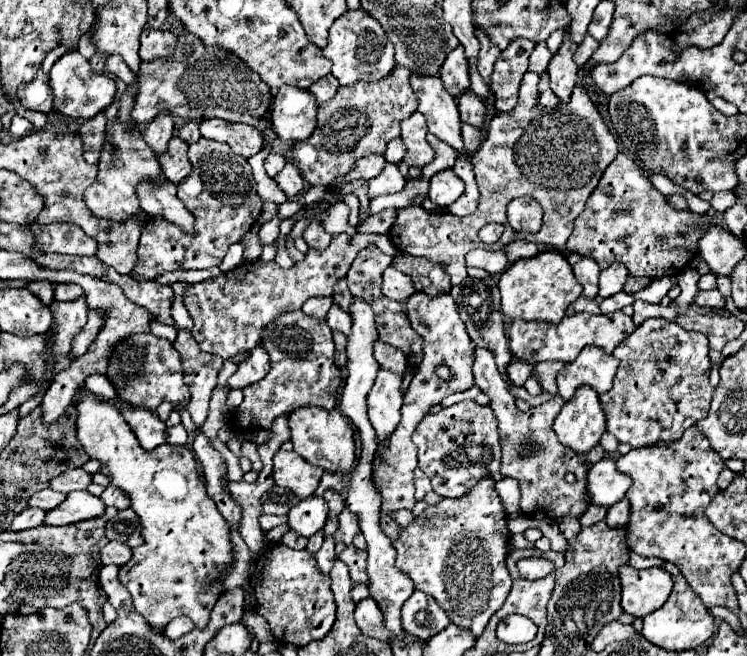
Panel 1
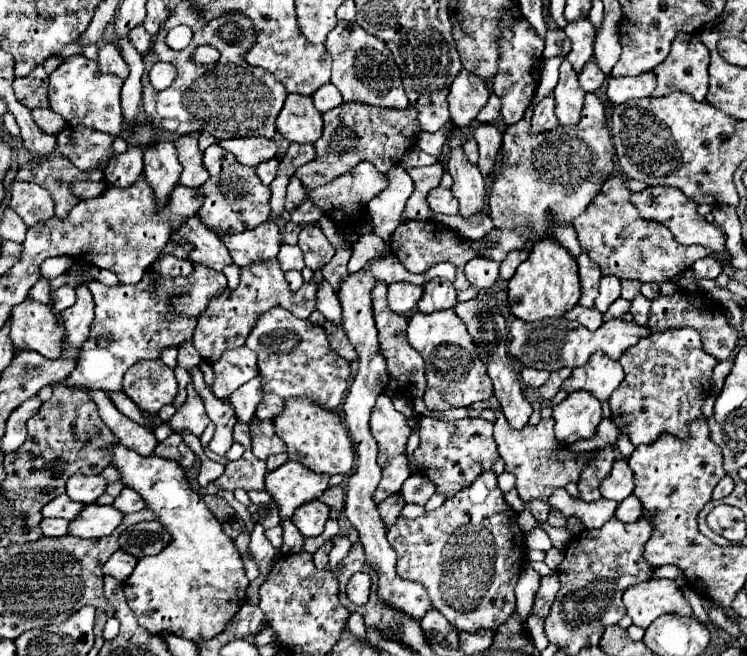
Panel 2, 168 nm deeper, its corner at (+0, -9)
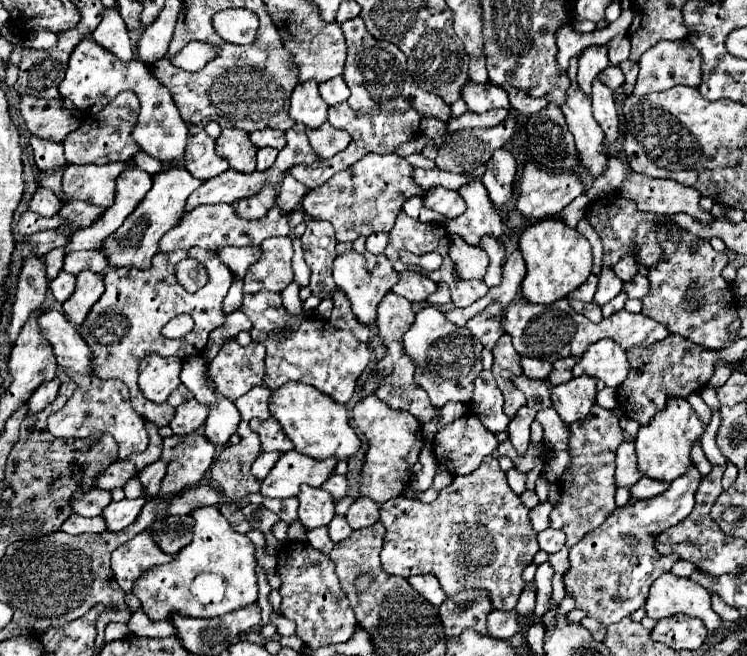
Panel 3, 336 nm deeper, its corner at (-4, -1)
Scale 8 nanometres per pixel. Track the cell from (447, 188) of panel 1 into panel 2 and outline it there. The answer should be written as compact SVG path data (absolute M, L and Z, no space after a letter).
M436 187L428 193L428 205L434 213L442 215L458 215L458 199L452 195L450 189Z

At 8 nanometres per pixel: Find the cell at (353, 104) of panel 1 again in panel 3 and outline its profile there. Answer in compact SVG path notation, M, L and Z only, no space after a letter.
M347 101L340 103L340 105L334 105L328 109L328 123L336 129L342 129L346 131L352 141L350 145L336 153L334 157L330 159L320 159L320 161L314 161L312 165L296 165L290 169L290 175L294 175L294 179L298 179L300 183L304 183L308 189L314 189L322 183L326 183L334 173L338 171L344 171L346 167L354 165L356 161L360 161L366 153L374 151L374 153L380 153L380 155L388 155L388 153L394 153L396 147L400 147L402 143L418 137L420 133L420 113L416 109L408 109L408 111L380 111L380 109L374 109L370 113L356 113Z

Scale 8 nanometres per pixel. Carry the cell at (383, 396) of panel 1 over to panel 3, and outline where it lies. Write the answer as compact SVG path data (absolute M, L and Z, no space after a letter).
M370 395L356 403L352 409L354 425L360 433L368 439L368 451L366 451L366 463L362 467L362 481L360 481L360 495L366 495L374 499L376 503L384 503L392 497L402 495L402 491L410 485L414 473L412 465L418 461L420 447L424 443L420 423L414 415L406 413L404 409L392 409L384 401L380 401L376 395Z

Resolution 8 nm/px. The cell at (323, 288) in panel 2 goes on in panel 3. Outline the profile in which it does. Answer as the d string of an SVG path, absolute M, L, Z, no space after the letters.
M310 219L300 239L302 239L306 263L310 265L312 271L310 277L312 295L320 299L332 299L332 293L336 289L332 279L332 261L336 257L334 247L338 243L334 235L334 227L326 221Z

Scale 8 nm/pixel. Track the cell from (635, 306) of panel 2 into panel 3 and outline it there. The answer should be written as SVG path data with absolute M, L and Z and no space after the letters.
M638 275L638 277L634 277L634 281L624 283L624 291L626 291L628 299L644 299L650 291L650 283L644 275Z

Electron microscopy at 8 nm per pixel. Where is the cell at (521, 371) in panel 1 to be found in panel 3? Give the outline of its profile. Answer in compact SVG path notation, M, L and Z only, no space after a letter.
M522 357L520 365L522 365L524 375L530 379L546 379L552 371L552 363L546 363L540 359L530 359L530 357Z

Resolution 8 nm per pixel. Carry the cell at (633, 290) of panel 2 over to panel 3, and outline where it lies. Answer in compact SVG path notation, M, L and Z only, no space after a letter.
M622 257L622 261L618 261L618 265L614 265L614 273L622 281L632 281L638 275L638 263L634 261L634 257Z

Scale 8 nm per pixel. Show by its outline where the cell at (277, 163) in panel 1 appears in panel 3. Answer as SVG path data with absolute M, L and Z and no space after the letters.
M258 149L258 171L268 171L276 163L278 149Z

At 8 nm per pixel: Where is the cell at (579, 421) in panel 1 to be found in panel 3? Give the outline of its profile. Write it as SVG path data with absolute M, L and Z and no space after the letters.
M580 375L552 387L552 407L558 411L566 425L586 419L590 409L596 405L596 381L588 375Z

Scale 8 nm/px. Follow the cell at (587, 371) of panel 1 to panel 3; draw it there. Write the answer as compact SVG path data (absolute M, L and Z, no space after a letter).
M600 339L590 345L578 363L586 375L602 379L606 387L618 387L630 371L626 351L612 339Z

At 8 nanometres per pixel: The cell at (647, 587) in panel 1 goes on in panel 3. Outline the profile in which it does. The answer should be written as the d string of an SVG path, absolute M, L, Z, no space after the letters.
M664 573L650 587L646 615L652 619L662 619L676 613L702 619L708 631L714 631L722 625L722 619L710 607L710 593L706 589L698 587L690 579Z

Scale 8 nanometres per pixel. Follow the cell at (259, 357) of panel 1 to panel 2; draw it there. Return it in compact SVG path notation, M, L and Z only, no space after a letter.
M254 377L252 381L248 381L246 385L242 385L238 391L230 395L230 403L236 411L236 417L242 423L250 423L254 419L254 413L260 401L262 401L262 379L260 377Z

